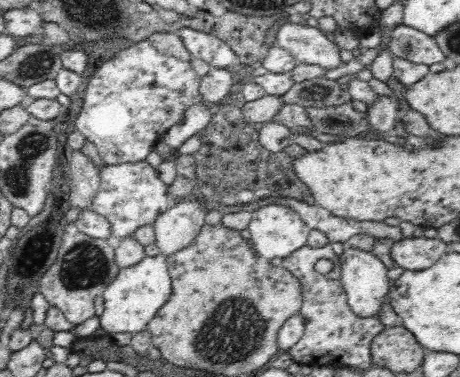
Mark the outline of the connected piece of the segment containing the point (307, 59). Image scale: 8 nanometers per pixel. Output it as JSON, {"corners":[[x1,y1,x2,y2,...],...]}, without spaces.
{"corners":[[313,22,285,23,278,30,276,46,287,50,298,63,317,64,322,68,338,68,340,49]]}

